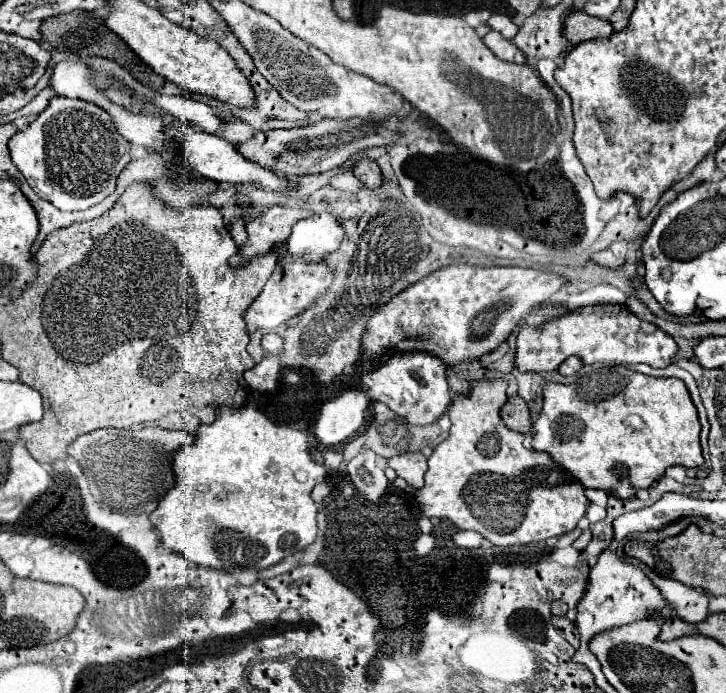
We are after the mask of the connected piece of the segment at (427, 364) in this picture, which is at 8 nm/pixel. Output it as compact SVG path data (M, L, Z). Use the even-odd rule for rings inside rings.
M396 352L380 368L366 372L358 384L370 400L386 404L398 416L404 416L410 424L426 426L436 422L450 406L450 392L444 370L446 364L440 362L438 356L430 356L428 352Z

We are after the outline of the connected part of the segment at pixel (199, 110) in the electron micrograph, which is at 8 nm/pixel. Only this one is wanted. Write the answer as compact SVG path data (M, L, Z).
M160 96L154 100L162 110L174 114L182 122L190 122L192 126L200 126L206 132L216 134L224 130L224 122L212 112L210 106L190 98L190 96Z

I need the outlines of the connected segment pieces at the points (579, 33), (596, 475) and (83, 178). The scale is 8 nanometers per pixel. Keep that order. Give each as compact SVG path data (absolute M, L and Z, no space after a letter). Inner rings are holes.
M570 12L564 22L564 36L572 44L580 44L584 40L594 40L594 38L608 38L614 32L612 24L608 20L592 18L586 12Z
M606 366L570 386L548 382L544 386L542 412L532 426L532 448L550 454L552 460L564 466L584 488L598 488L618 498L634 498L640 488L650 488L662 478L668 466L702 466L704 456L698 442L700 422L684 382L678 378L658 380L660 388L654 388L654 378L650 376L636 374L624 366Z
M54 96L48 108L8 142L12 162L32 190L58 210L86 210L116 188L118 174L130 162L130 144L116 132L110 116L88 102Z

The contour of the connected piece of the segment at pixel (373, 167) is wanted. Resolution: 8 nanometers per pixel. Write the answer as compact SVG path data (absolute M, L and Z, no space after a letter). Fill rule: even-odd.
M366 156L366 158L360 158L354 162L354 176L358 176L366 186L370 188L378 188L380 182L382 182L382 172L380 172L380 166L376 164L374 158Z

